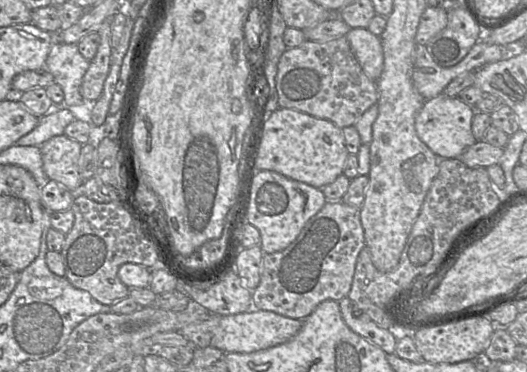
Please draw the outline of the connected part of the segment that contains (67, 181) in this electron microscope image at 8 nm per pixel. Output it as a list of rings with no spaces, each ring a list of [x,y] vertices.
[[[65,134],[55,136],[40,146],[47,177],[73,193],[79,193],[84,183],[79,173],[82,146]]]

